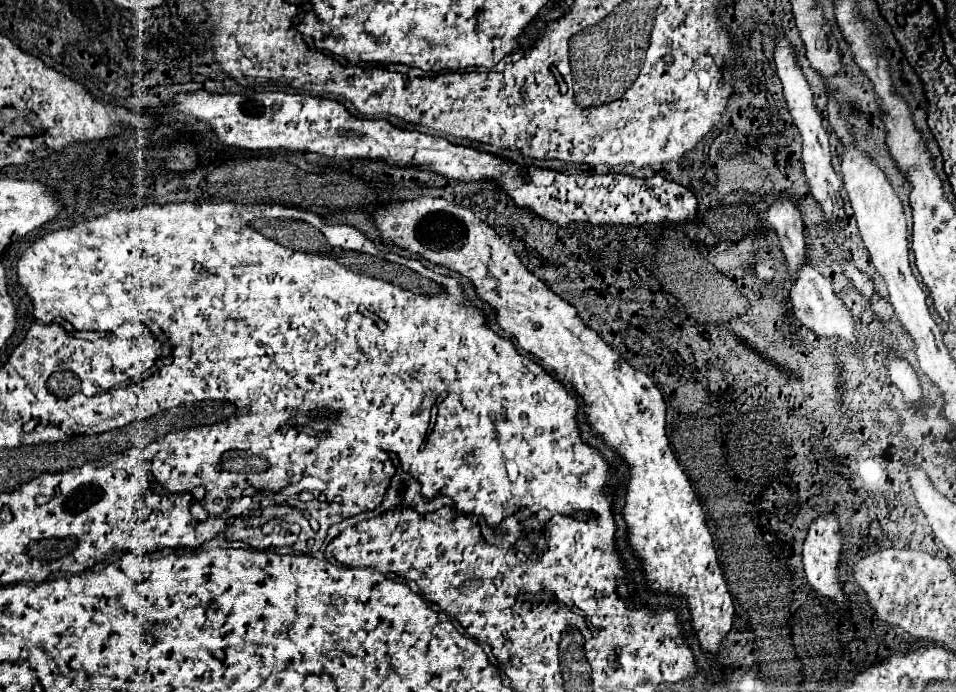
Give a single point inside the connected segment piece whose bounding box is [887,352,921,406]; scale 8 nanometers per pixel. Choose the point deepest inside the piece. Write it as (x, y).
(902, 375)

